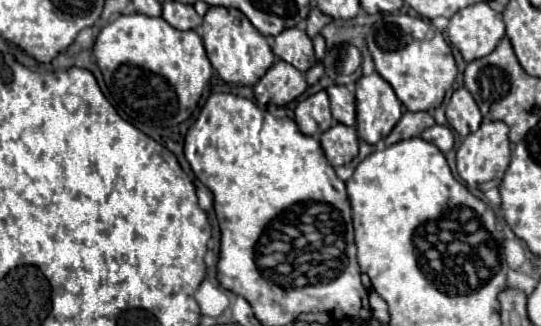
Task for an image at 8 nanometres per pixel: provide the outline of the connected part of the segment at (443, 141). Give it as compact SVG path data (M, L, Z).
M432 126L432 128L426 128L422 134L420 134L424 140L436 144L444 154L454 146L454 136L452 136L452 130L448 126Z

